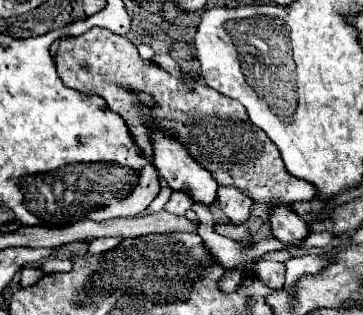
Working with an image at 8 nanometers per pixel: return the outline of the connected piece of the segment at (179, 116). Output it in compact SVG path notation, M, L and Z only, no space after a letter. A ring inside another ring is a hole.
M90 28L78 38L62 38L56 68L64 86L102 96L108 108L126 120L132 140L148 162L152 162L152 130L158 128L180 140L180 144L186 144L188 154L212 174L218 186L234 186L254 202L264 206L272 206L272 202L294 204L310 202L318 194L310 182L292 178L292 174L284 170L280 152L258 126L248 122L248 114L240 102L200 84L190 74L174 76L156 62L142 60L136 46L124 36L106 28ZM128 90L144 90L144 94L156 98L156 108L148 110L148 106L136 106Z

